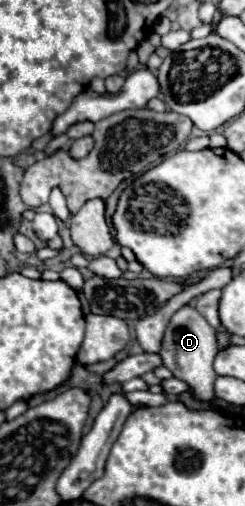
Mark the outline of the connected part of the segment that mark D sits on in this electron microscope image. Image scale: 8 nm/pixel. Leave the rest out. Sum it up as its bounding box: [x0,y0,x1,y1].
[160,306,218,402]

